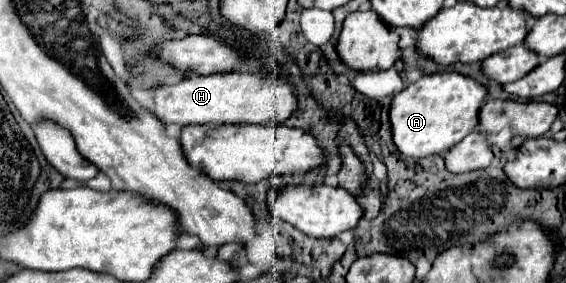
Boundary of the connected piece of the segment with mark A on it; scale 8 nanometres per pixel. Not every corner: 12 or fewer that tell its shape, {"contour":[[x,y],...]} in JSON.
{"contour":[[460,72],[392,98],[402,154],[442,154],[478,126],[488,88]]}

